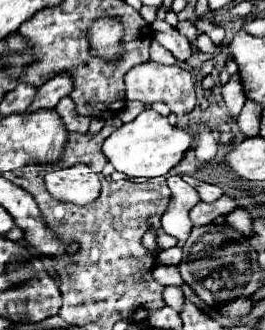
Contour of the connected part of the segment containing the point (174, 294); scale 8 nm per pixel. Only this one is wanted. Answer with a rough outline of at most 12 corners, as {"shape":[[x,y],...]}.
{"shape":[[166,287],[164,301],[168,307],[182,311],[184,295],[180,287]]}

